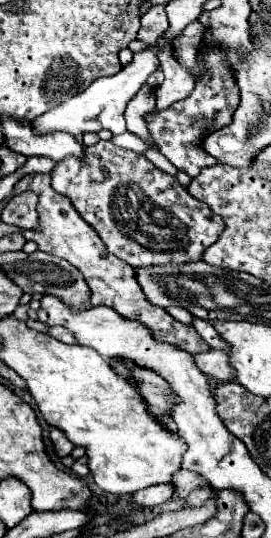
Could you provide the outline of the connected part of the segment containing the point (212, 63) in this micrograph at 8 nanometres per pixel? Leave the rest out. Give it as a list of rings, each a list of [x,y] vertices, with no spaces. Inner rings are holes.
[[[207,54],[207,74],[201,74],[201,78],[195,80],[193,92],[187,98],[173,102],[165,110],[145,114],[145,122],[161,154],[167,156],[169,162],[175,164],[179,170],[185,170],[193,178],[201,172],[201,168],[215,164],[215,158],[211,158],[201,146],[203,138],[231,124],[237,104],[239,88],[233,80],[233,72],[227,70],[227,62],[223,62],[223,54]]]

